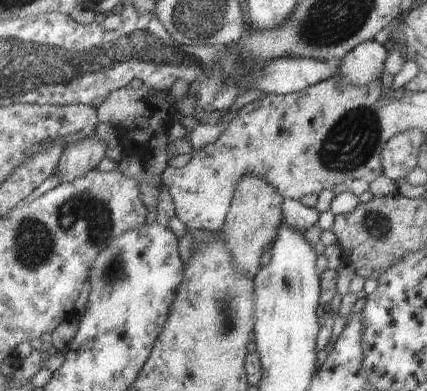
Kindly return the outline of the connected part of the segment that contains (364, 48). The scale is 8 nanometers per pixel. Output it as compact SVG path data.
M375 40L363 43L341 61L340 74L357 86L372 84L384 78L388 79L386 65L390 53L390 45L381 45Z

